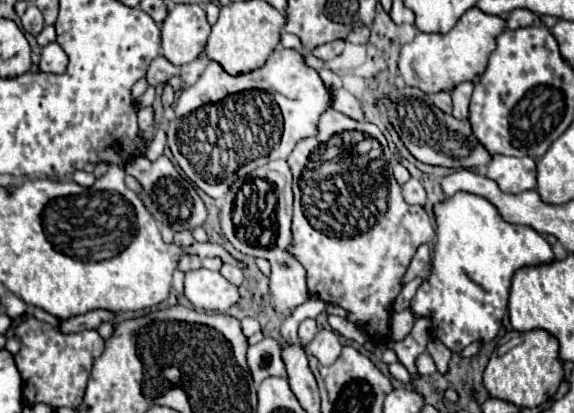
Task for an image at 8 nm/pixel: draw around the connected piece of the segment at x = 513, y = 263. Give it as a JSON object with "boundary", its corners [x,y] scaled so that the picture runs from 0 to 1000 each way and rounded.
{"boundary":[[[793,470],[789,479],[779,479],[779,484],[772,484],[768,494],[761,494],[761,499],[758,499],[758,538],[761,538],[761,586],[758,586],[758,600],[754,600],[758,615],[754,615],[754,630],[751,630],[751,668],[747,668],[744,678],[737,678],[733,697],[726,702],[726,712],[723,712],[720,731],[716,731],[716,746],[720,746],[720,755],[723,755],[726,770],[733,770],[733,765],[751,765],[758,814],[761,814],[786,852],[803,857],[807,843],[814,843],[821,828],[831,828],[831,823],[852,828],[852,823],[859,823],[859,818],[866,814],[866,804],[869,804],[869,794],[873,794],[873,775],[876,775],[876,765],[880,765],[880,755],[883,755],[887,692],[890,692],[890,668],[897,663],[897,654],[915,649],[915,644],[956,639],[956,634],[967,630],[967,620],[963,620],[963,605],[960,605],[956,586],[953,586],[943,567],[936,567],[936,562],[932,562],[929,552],[922,552],[922,547],[901,547],[901,542],[880,538],[880,533],[866,518],[866,504],[862,504],[852,484],[845,484],[845,479],[838,479],[838,475],[828,475],[828,470]]]}

